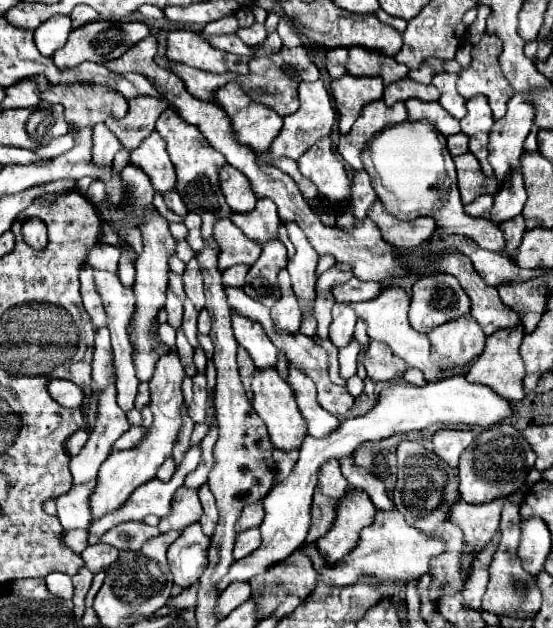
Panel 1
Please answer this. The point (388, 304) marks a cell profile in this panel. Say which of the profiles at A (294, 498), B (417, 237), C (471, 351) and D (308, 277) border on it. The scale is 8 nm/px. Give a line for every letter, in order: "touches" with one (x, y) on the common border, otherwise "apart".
A: touches (444, 378)
B: apart
C: touches (435, 360)
D: apart

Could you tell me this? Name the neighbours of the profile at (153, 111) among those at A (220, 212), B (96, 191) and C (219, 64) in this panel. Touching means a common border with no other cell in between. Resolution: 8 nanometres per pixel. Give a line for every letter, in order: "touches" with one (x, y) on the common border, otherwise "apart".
A: touches (158, 117)
B: apart
C: apart

